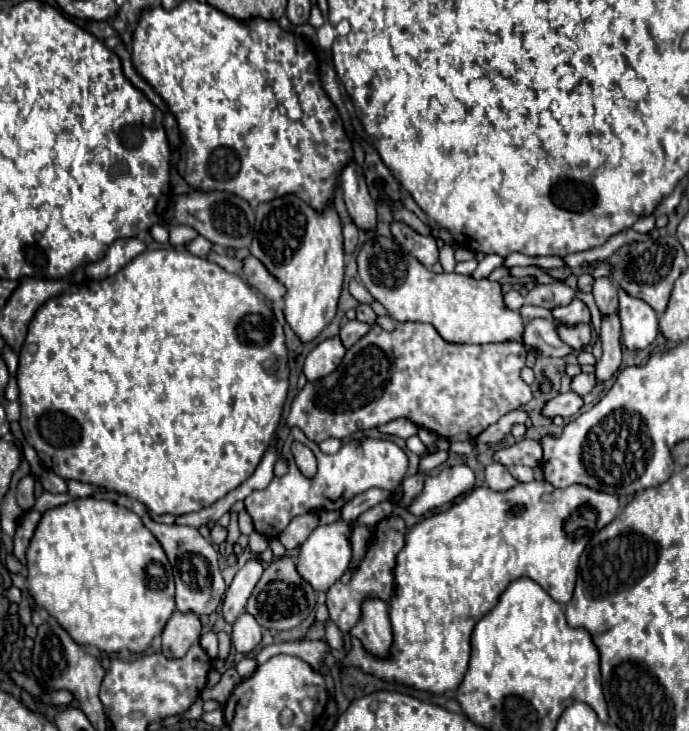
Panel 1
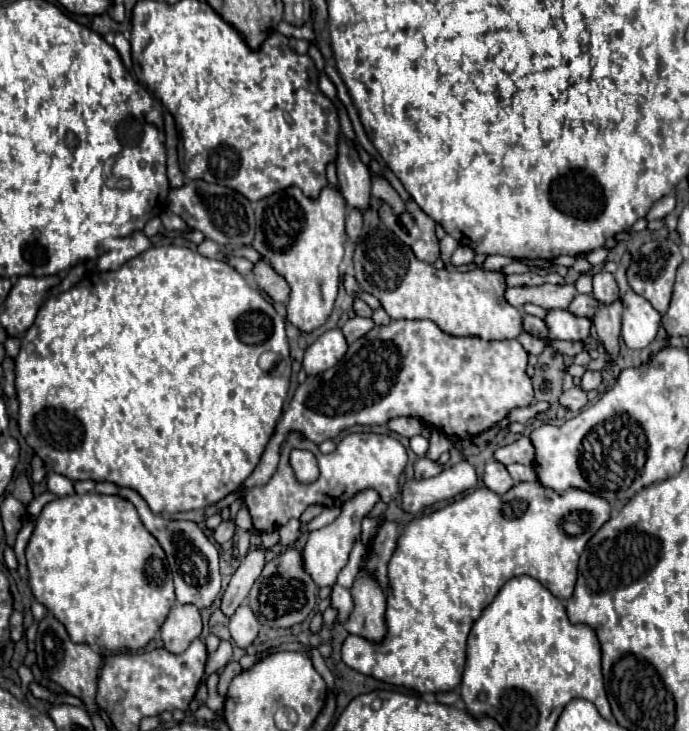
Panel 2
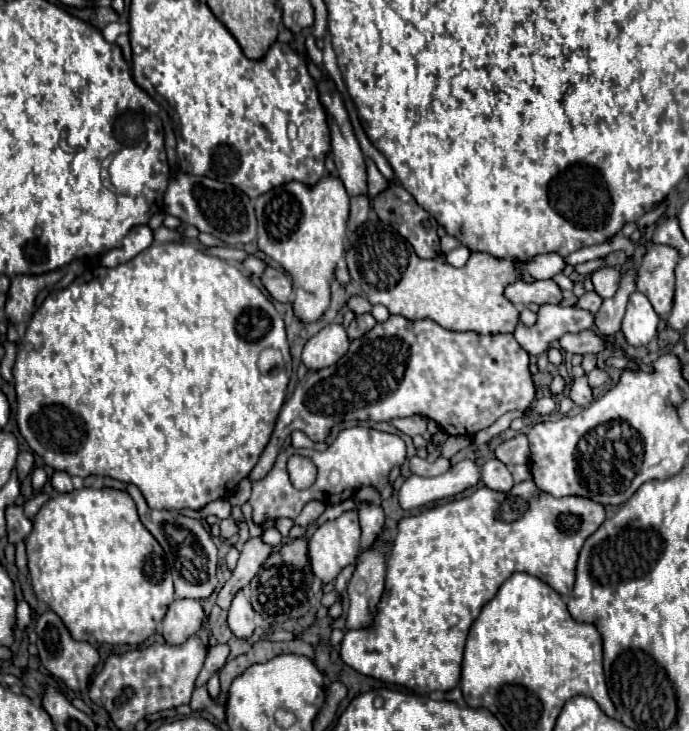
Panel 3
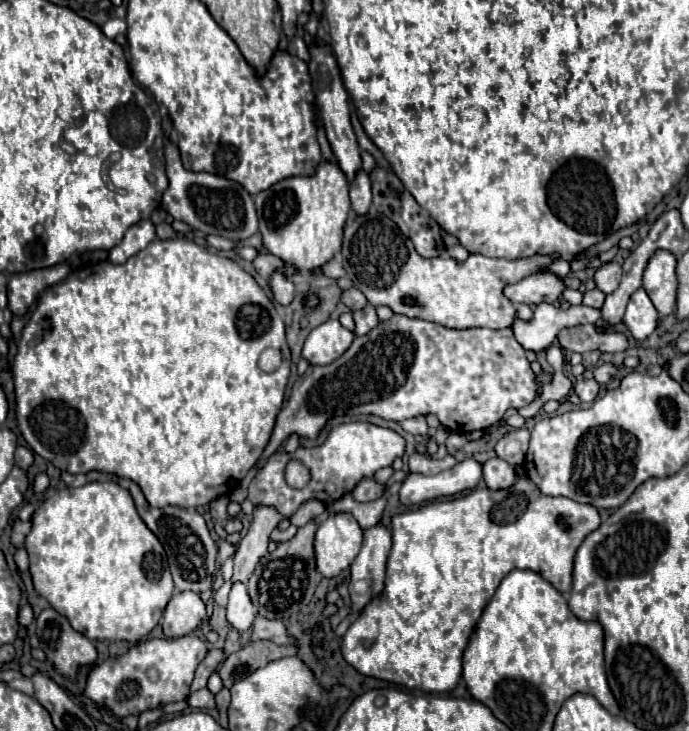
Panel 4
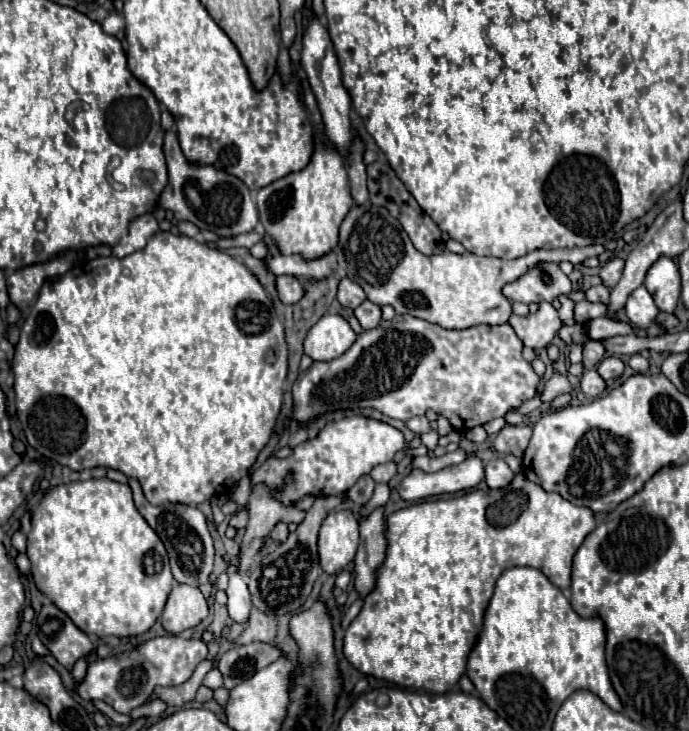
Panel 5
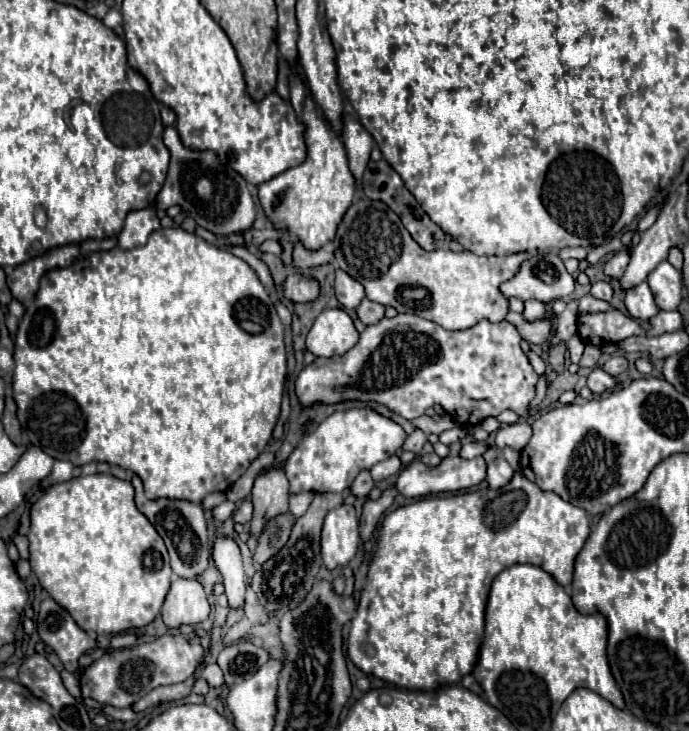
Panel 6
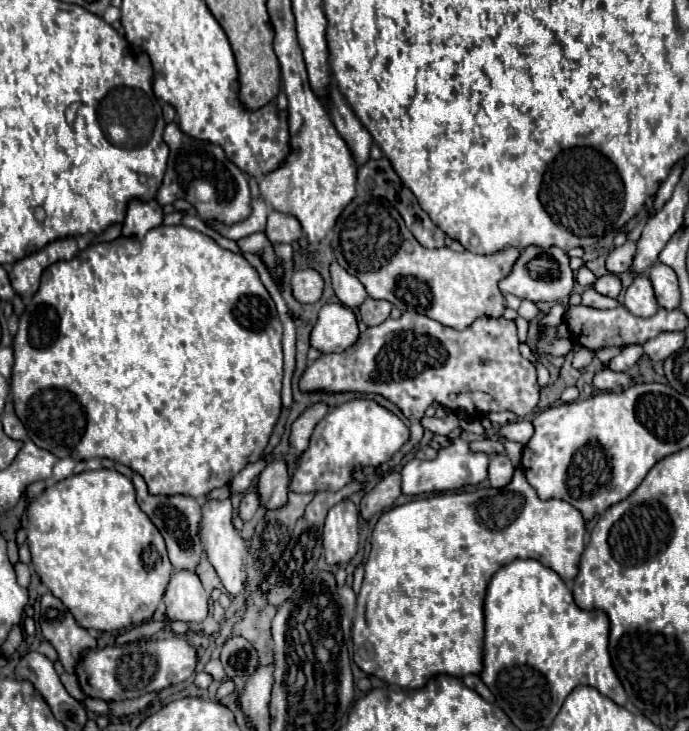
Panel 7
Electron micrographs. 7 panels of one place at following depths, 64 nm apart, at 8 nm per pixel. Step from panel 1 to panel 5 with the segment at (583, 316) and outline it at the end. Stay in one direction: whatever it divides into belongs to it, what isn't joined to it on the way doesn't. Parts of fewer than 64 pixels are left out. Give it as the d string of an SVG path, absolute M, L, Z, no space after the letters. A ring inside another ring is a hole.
M592 286L586 290L586 300L588 302L602 302L602 304L608 304L608 294L610 290L606 286Z

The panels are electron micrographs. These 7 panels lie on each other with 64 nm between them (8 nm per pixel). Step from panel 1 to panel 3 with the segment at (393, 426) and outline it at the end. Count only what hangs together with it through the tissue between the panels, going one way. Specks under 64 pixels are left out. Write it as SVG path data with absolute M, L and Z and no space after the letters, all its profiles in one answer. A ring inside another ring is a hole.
M410 416L410 418L396 418L392 420L392 424L408 436L416 436L416 434L424 434L426 432L426 418L422 416Z

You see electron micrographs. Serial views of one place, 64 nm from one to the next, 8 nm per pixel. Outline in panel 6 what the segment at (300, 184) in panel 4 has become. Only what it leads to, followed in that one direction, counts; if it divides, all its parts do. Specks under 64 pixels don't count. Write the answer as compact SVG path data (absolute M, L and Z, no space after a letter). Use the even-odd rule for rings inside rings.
M302 82L290 84L290 102L298 114L298 120L306 124L308 156L304 164L278 174L278 178L272 178L270 182L264 182L258 188L258 200L266 220L272 226L284 226L286 234L294 242L302 242L306 250L320 250L336 236L338 222L354 200L354 176L348 168L342 140L326 124L326 120L318 116L316 106Z

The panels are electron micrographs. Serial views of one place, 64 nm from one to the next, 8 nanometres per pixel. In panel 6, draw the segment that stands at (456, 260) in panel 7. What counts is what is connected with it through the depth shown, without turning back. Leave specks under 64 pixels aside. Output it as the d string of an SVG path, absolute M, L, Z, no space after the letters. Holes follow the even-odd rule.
M356 198L350 210L344 214L336 238L334 238L334 254L336 264L348 276L358 280L366 288L366 296L372 302L394 306L398 312L408 312L422 316L430 322L440 324L446 330L466 330L482 320L502 322L508 312L508 300L502 296L498 286L510 278L514 278L520 266L532 258L530 252L512 254L512 256L476 256L472 252L452 252L452 250L422 250L408 230L402 226L400 218L384 204L372 202L368 198Z

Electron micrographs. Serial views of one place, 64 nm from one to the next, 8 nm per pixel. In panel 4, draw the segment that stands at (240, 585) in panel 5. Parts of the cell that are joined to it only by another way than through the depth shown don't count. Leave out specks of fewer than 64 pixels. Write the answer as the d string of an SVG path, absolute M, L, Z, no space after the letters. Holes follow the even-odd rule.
M242 582L234 584L230 590L230 600L228 600L228 622L238 632L246 632L252 628L254 618L256 618L256 610L250 602L246 586Z

